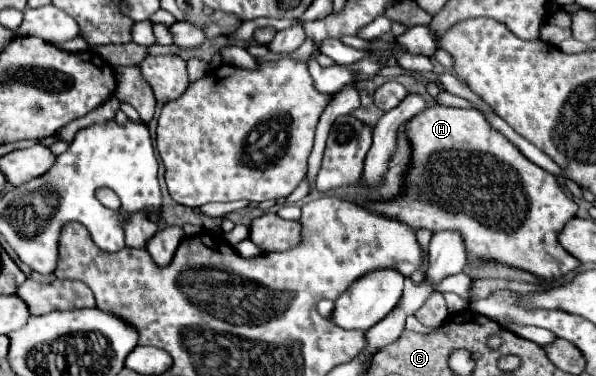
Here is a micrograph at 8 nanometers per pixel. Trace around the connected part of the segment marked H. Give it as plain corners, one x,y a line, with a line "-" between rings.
435,104
407,124
407,136
413,144
413,168
407,176
407,192
403,198
373,204
373,212
397,218
411,228
423,226
433,232
441,232
445,228
461,230
473,264
501,262
537,274
545,282
579,268
579,260
573,258
557,240
559,230
577,216
577,204
563,192
553,174
527,160
513,142
485,120
481,112

